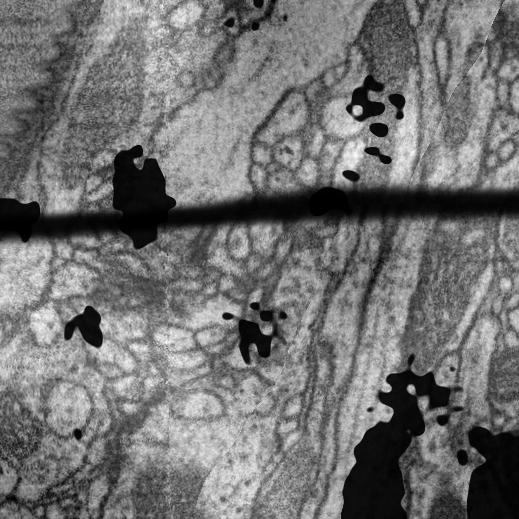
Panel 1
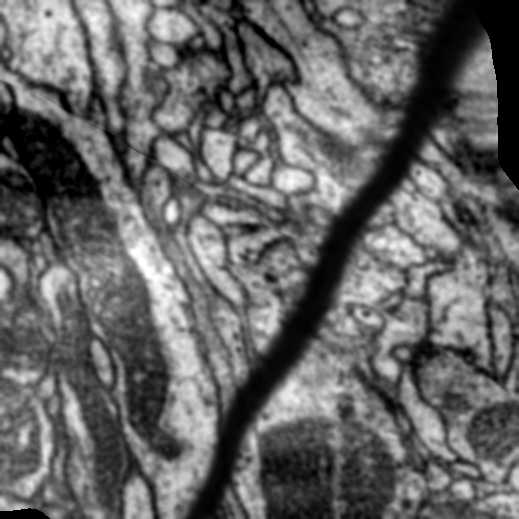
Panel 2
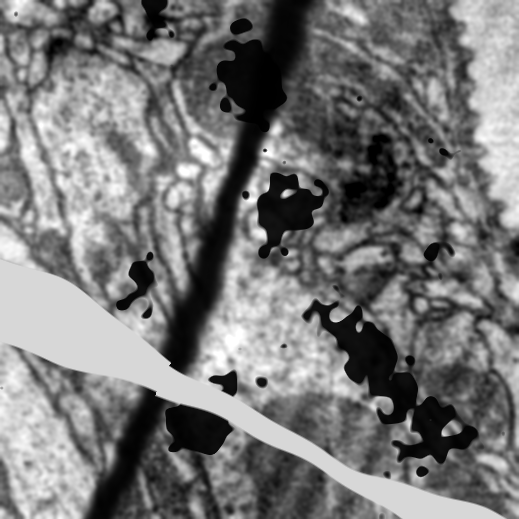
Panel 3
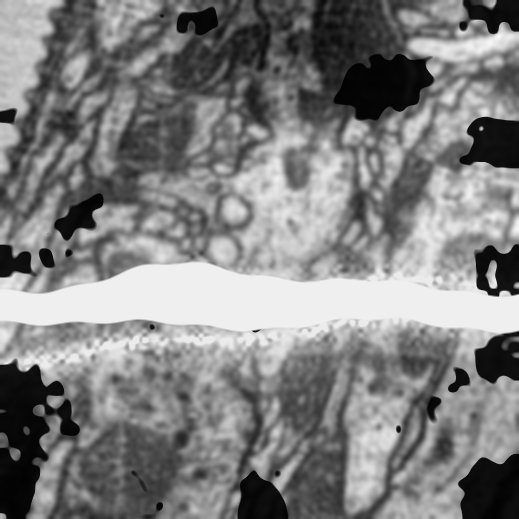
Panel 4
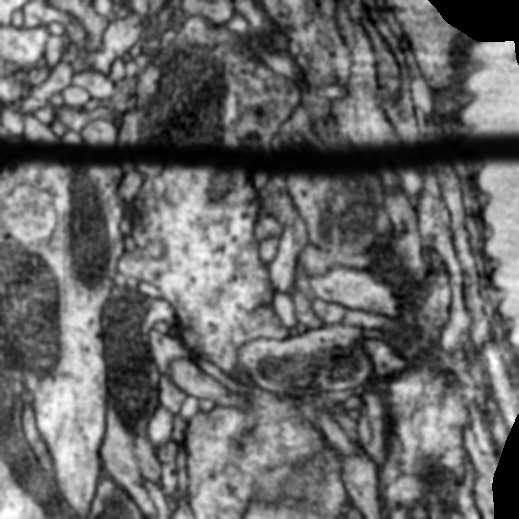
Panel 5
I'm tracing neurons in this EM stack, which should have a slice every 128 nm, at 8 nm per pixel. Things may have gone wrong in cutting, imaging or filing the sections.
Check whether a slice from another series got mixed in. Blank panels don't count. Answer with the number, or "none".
none

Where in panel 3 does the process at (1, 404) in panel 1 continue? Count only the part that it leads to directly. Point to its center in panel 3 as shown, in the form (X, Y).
(452, 354)

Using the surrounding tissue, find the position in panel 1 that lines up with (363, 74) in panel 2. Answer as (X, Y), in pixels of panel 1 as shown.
(178, 135)

